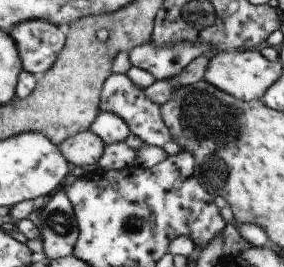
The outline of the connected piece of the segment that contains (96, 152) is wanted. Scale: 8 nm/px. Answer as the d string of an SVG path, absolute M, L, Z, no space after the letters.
M92 129L74 135L61 145L66 159L82 168L87 165L98 165L104 157L106 147L106 140Z

